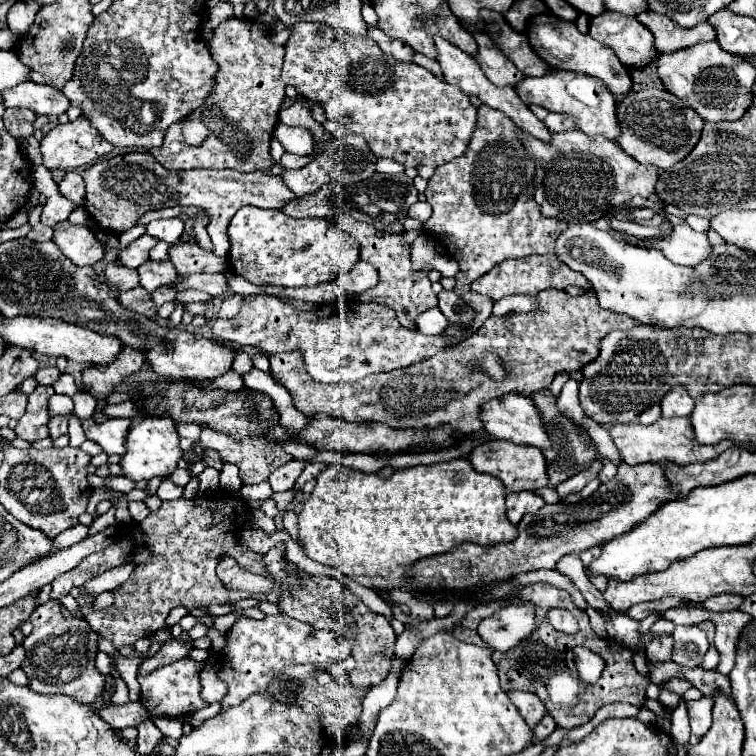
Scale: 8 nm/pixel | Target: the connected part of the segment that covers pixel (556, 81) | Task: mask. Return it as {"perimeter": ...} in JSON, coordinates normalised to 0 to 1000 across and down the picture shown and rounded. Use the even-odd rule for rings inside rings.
{"perimeter":[[[728,91],[717,102],[693,102],[683,115],[685,128],[701,139],[717,139],[725,147],[735,149],[754,149],[762,157],[762,168],[772,173],[775,179],[802,179],[804,184],[815,184],[817,179],[817,160],[815,160],[815,136],[804,115],[778,99],[759,97],[759,94],[743,94],[743,91]]]}

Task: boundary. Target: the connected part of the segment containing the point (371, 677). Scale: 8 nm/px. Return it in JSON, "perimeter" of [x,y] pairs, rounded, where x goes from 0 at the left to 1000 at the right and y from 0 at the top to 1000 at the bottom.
{"perimeter":[[[405,761],[399,782],[386,787],[378,782],[378,787],[368,792],[368,806],[381,816],[410,824],[415,832],[439,835],[466,853],[466,869],[471,874],[471,882],[463,890],[463,901],[471,911],[487,914],[513,893],[516,872],[521,869],[524,853],[524,837],[519,827],[511,821],[508,813],[492,811],[471,787],[466,787],[466,782],[460,782],[444,766],[426,761],[421,763]]]}

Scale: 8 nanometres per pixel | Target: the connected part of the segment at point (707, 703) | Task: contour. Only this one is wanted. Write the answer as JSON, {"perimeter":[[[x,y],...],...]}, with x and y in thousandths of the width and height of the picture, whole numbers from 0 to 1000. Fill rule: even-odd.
{"perimeter":[[[929,922],[923,927],[910,927],[910,946],[913,946],[913,962],[915,970],[929,975],[942,959],[942,925]]]}

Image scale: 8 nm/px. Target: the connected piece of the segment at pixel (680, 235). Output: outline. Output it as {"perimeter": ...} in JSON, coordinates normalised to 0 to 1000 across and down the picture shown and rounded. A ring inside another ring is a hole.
{"perimeter":[[[886,287],[886,295],[889,295],[889,308],[884,313],[854,316],[854,319],[841,316],[841,324],[870,329],[889,348],[913,351],[913,353],[921,353],[923,348],[929,348],[939,340],[942,324],[939,324],[934,308],[918,306],[907,292],[902,292],[897,287]]]}

